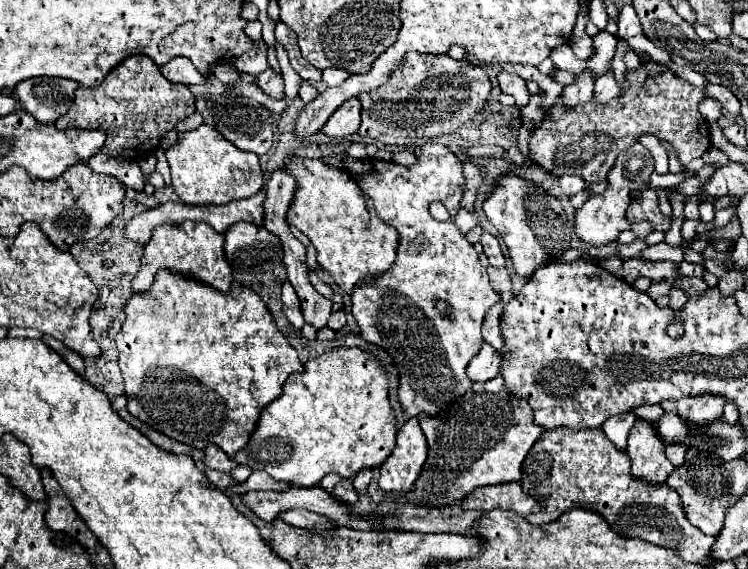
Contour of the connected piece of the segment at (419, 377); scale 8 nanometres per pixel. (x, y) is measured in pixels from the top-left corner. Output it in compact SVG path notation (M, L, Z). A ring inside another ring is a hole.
M426 142L426 144L418 146L416 149L416 157L417 164L414 164L414 166L402 166L402 164L382 162L382 160L380 160L380 170L376 170L376 166L372 164L372 160L354 160L354 158L350 158L350 156L344 160L344 162L346 162L346 170L356 178L356 182L358 182L358 186L364 190L364 194L368 194L368 196L372 198L378 218L380 218L382 222L394 226L394 228L398 230L398 234L400 234L398 258L396 258L394 268L390 268L390 270L386 272L386 276L376 278L376 280L368 280L368 284L362 284L360 288L356 288L356 292L352 294L352 314L354 314L354 318L356 318L356 324L358 324L358 328L360 328L362 338L364 338L366 342L370 342L370 344L376 344L376 346L384 348L384 350L392 356L392 362L394 362L394 366L396 366L396 370L398 370L398 402L402 404L404 414L406 414L408 418L418 418L420 414L424 414L424 416L438 416L442 410L446 410L448 406L452 406L460 396L464 396L464 394L472 388L472 380L466 376L466 366L468 366L468 362L478 354L478 350L482 348L484 338L482 338L482 334L480 334L480 328L482 328L482 322L484 322L486 312L488 312L494 304L500 302L500 296L492 290L492 286L490 286L490 282L488 282L486 268L478 262L478 254L476 254L474 246L464 238L464 234L462 234L462 232L456 228L456 224L454 224L454 216L458 214L458 210L460 210L460 200L462 200L462 196L464 196L464 192L466 192L466 178L464 178L464 172L462 172L462 162L458 160L458 156L456 156L448 146L438 144L438 142ZM434 200L438 200L438 202L442 202L442 204L446 206L446 210L450 212L450 220L446 220L446 222L436 222L436 220L430 216L428 206L430 206ZM436 300L444 300L444 302L448 304L448 312L446 312L446 314L442 314L442 312L436 308Z

